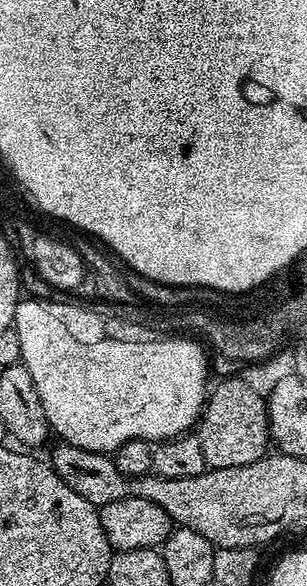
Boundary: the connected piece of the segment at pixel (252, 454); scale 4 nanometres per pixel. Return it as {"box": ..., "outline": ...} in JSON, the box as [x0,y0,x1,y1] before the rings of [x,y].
{"box":[198,378,270,468],"outline":[[[240,378],[221,379],[221,384],[207,393],[198,421],[202,454],[206,454],[208,468],[250,466],[250,462],[261,460],[270,448],[267,399],[259,396],[246,381],[236,379]]]}

